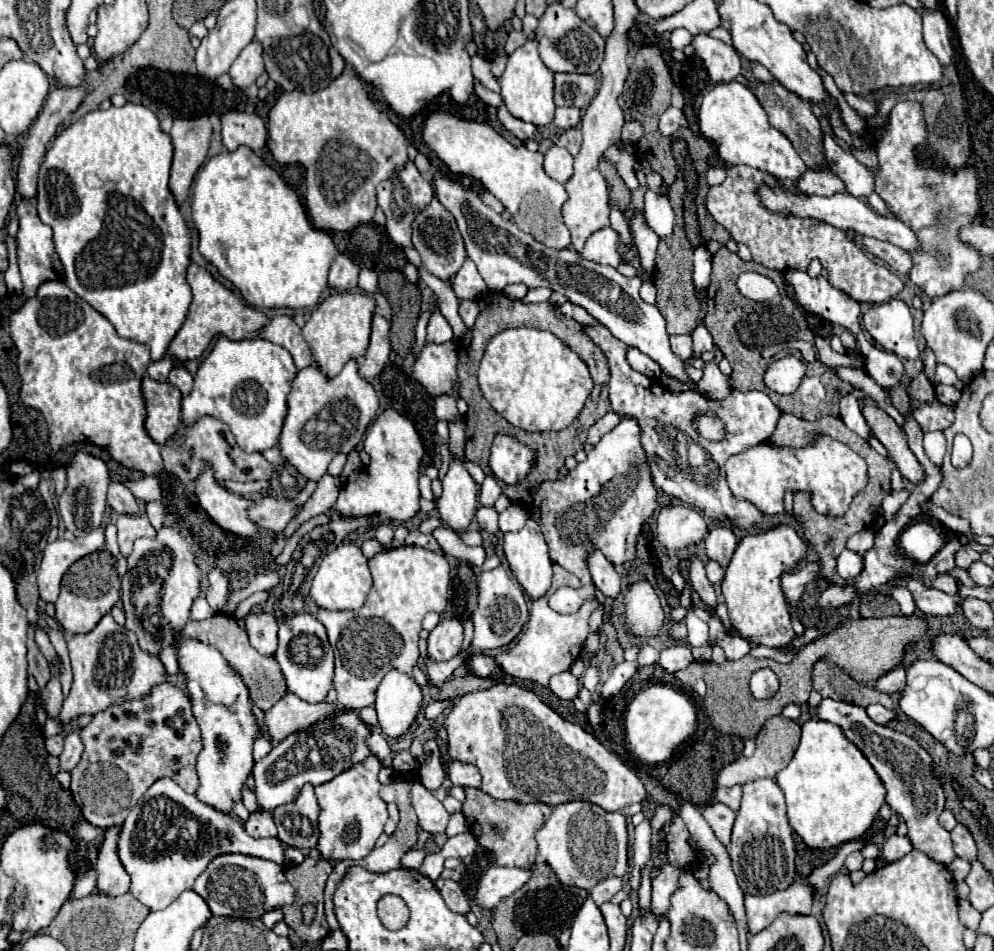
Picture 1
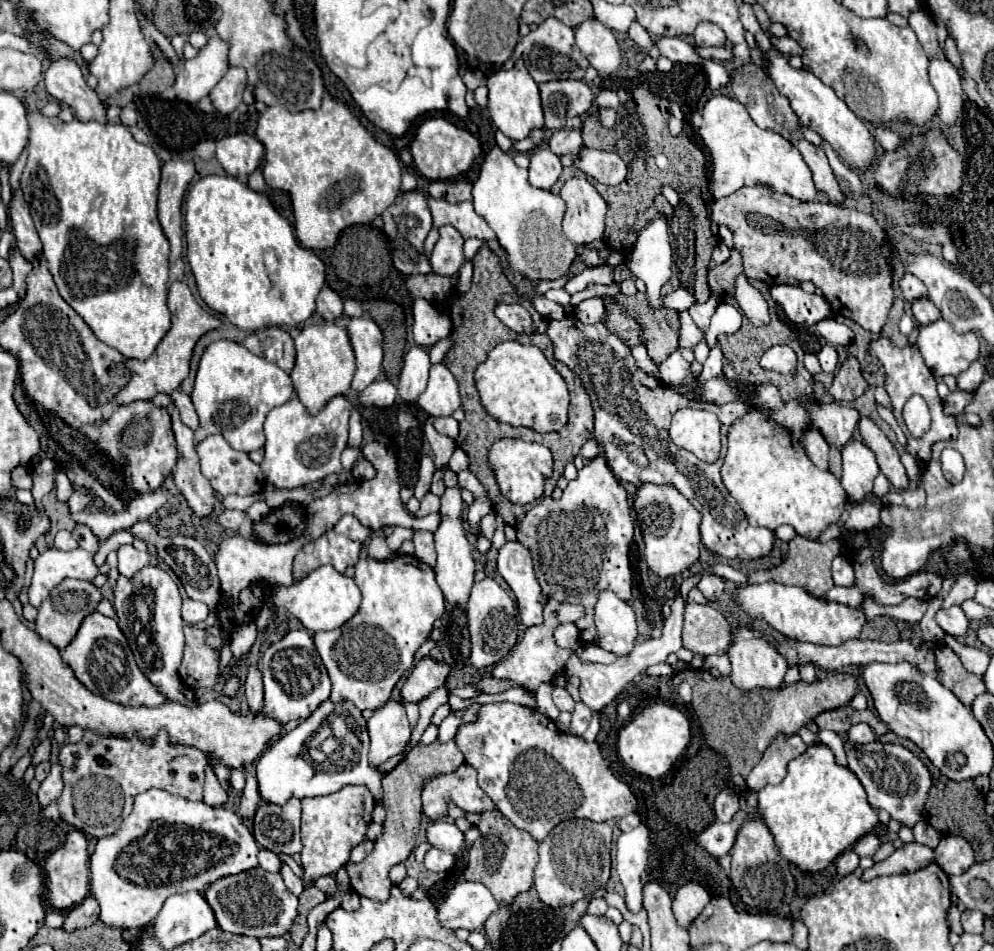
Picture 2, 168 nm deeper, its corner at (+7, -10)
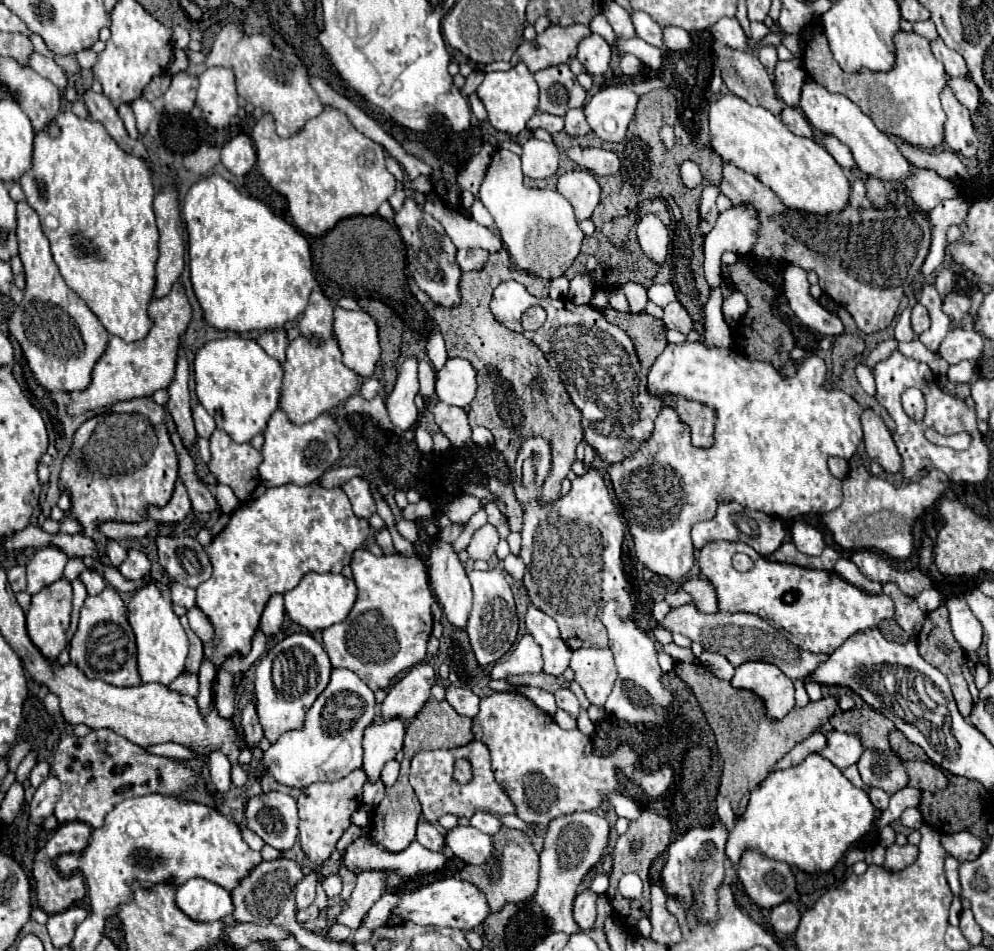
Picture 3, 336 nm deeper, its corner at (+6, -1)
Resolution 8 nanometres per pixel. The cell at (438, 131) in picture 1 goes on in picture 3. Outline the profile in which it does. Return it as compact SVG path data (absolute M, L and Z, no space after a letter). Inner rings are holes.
M505 148L495 150L479 190L479 200L493 216L501 240L511 258L515 260L517 268L531 272L539 278L553 280L563 276L577 258L583 232L575 222L573 206L557 190L527 188L523 184L521 158L517 154Z

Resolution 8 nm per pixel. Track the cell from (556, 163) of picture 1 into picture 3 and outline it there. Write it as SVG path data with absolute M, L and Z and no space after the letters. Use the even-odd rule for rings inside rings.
M529 138L523 144L523 174L529 178L549 178L557 172L559 150L555 144Z

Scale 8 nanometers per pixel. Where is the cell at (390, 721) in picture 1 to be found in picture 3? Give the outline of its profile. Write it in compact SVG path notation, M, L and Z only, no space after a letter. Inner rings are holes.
M401 718L391 720L375 720L365 730L363 740L363 770L369 780L377 780L381 768L387 760L395 758L395 754L403 748L405 724Z

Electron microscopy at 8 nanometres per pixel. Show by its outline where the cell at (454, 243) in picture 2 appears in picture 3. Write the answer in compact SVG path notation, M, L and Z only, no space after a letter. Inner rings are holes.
M457 250L455 254L457 258L457 266L461 266L461 270L477 270L487 262L487 252L485 250Z

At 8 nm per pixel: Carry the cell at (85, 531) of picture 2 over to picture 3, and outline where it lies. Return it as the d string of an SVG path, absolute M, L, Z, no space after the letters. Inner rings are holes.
M107 540L107 544L105 544L105 556L109 558L109 562L113 566L119 566L127 558L127 550L123 546L119 546L119 542Z

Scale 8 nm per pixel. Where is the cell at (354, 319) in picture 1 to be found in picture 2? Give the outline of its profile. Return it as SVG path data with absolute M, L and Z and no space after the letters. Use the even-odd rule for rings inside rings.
M322 321L312 327L304 327L294 339L296 343L296 365L290 373L294 393L310 415L316 415L336 395L348 395L352 375L356 371L352 345L348 333L338 323Z

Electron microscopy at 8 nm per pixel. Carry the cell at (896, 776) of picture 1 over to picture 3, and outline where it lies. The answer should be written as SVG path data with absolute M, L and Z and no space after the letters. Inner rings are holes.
M863 750L859 762L859 772L865 782L865 786L881 788L889 796L899 792L901 788L909 786L909 774L899 758L897 752L883 752L883 750Z

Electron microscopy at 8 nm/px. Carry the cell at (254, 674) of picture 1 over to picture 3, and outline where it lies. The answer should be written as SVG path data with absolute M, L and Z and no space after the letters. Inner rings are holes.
M181 616L181 624L183 624L183 628L185 628L187 636L189 636L189 644L191 644L189 656L187 656L187 664L185 664L185 670L197 674L197 672L199 672L199 666L201 666L201 660L205 658L205 654L203 654L203 644L201 644L199 636L189 628L187 616Z

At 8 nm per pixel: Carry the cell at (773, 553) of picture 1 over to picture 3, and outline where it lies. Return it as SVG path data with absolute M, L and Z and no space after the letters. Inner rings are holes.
M749 660L739 664L731 684L735 688L747 688L759 694L765 702L769 718L783 718L795 706L793 682L769 662Z

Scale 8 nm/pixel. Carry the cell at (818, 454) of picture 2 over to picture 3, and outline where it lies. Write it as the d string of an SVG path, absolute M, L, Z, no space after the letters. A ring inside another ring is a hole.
M829 456L829 470L835 478L843 480L845 474L849 472L849 464L843 460L843 458L837 458L837 456Z

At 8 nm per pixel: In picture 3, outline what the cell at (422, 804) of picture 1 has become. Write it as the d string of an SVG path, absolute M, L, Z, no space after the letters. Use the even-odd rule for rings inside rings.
M455 826L445 834L447 848L469 864L483 864L491 856L491 836L473 826Z

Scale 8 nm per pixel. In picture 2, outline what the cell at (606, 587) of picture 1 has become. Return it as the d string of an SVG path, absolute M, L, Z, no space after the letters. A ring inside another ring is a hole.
M612 591L600 593L594 619L602 649L618 657L626 657L634 649L638 637L634 611L628 603L616 599Z

